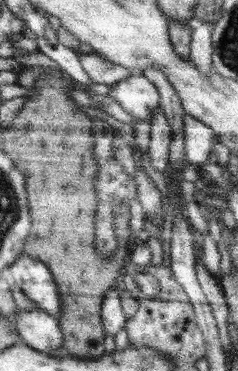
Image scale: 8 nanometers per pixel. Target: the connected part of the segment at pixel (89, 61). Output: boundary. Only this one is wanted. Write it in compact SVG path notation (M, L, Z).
M79 53L79 60L93 83L105 83L108 86L113 86L130 76L130 68L118 65L96 53Z

